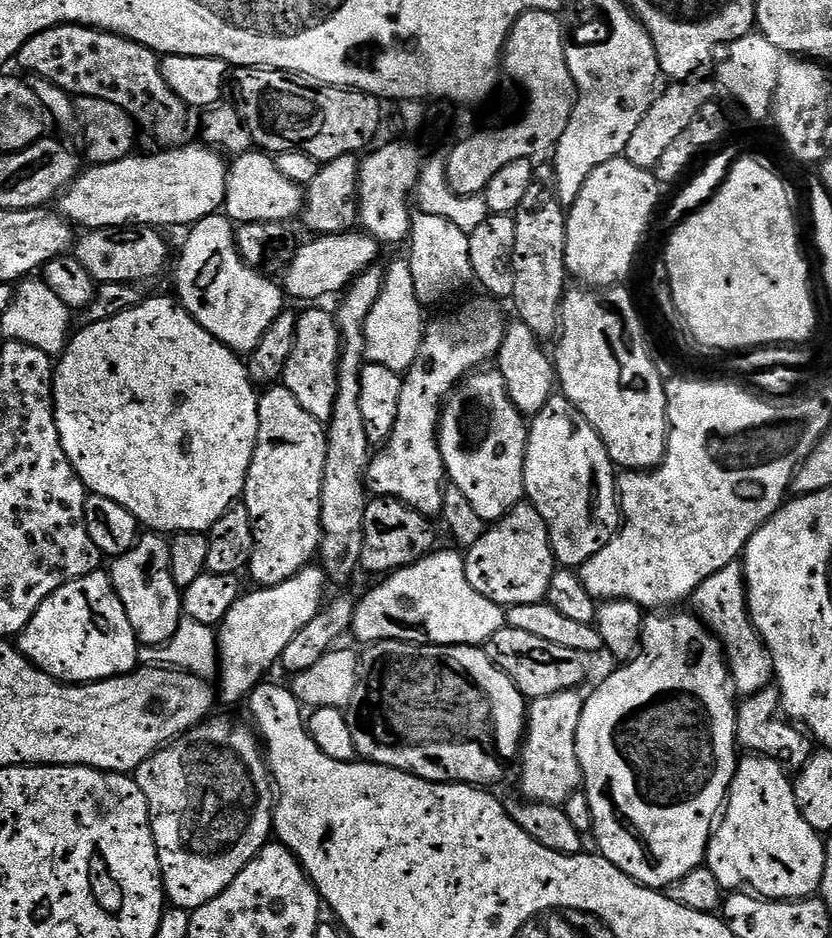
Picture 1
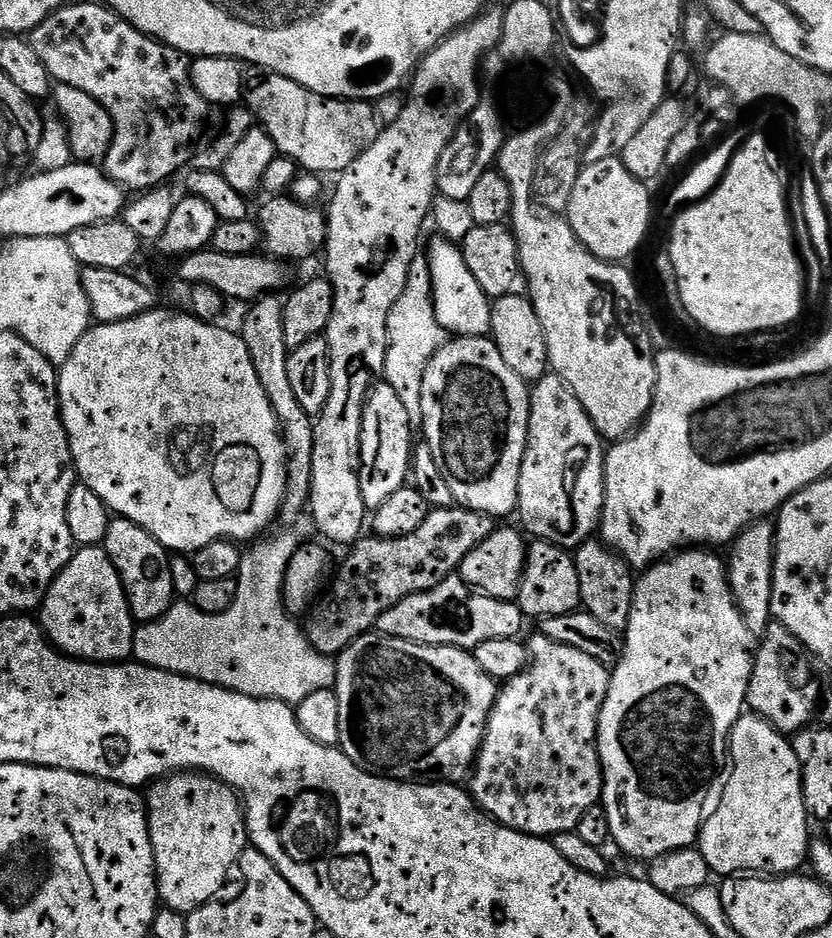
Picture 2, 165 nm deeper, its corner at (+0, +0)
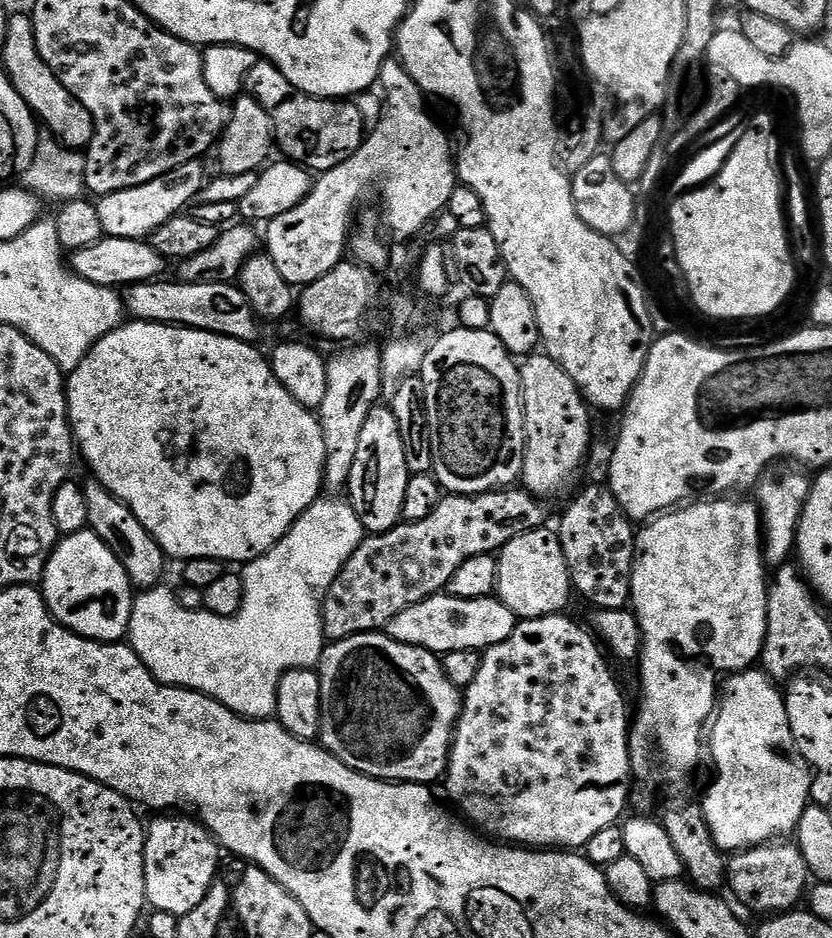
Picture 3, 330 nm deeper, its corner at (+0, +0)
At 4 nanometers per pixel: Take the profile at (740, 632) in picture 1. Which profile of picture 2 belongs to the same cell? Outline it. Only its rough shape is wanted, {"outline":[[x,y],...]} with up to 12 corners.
{"outline":[[776,526],[743,528],[727,549],[728,585],[746,626],[772,615]]}

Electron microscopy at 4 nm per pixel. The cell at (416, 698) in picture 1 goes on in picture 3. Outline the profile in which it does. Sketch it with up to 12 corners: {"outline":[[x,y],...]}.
{"outline":[[379,632],[325,647],[319,743],[355,772],[443,781],[462,692]]}

